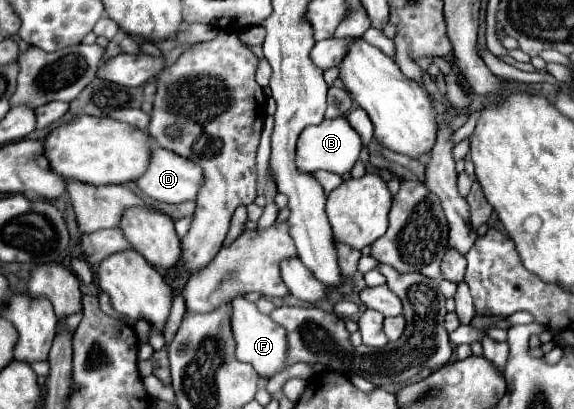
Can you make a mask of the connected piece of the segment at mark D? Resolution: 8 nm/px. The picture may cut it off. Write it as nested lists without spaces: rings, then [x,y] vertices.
[[[152,145],[146,173],[134,179],[136,187],[148,197],[164,203],[182,203],[196,199],[202,185],[202,171],[184,157]]]

